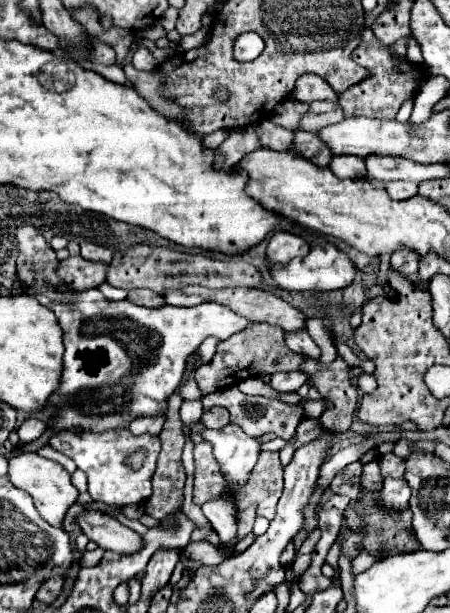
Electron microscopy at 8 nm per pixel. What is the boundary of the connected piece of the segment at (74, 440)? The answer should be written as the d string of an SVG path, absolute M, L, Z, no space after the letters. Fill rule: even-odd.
M128 427L118 433L72 433L60 431L50 439L50 447L68 455L78 469L88 475L88 493L94 501L102 501L106 505L126 507L126 505L142 505L152 495L152 475L156 471L156 459L160 453L160 439L154 435L134 435ZM136 451L146 451L144 465L140 469L132 469L128 465L128 455Z

